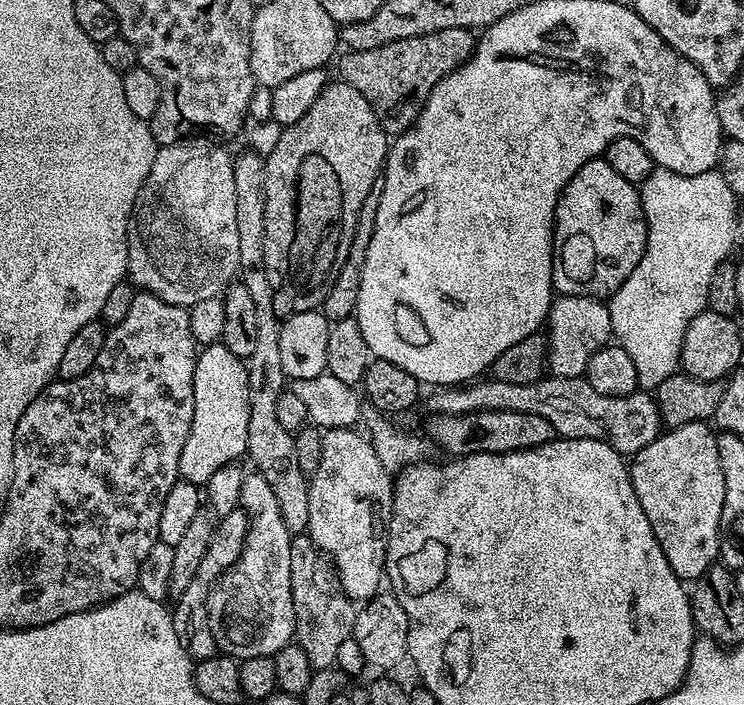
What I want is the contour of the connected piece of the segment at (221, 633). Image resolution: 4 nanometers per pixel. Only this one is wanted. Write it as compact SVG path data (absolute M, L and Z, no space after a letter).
M252 470L245 475L242 482L238 504L250 517L248 533L236 561L216 577L216 583L208 591L208 621L217 649L225 656L241 661L255 656L275 656L278 650L282 650L282 646L286 646L293 639L296 615L290 582L290 546L293 533L289 532L279 512L279 498L275 496L266 478L259 471Z

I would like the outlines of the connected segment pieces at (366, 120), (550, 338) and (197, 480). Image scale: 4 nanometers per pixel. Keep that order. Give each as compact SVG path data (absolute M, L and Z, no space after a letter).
M328 82L306 114L281 131L278 142L266 153L264 162L264 272L273 285L320 283L323 285L333 275L342 249L346 242L351 241L352 234L356 231L356 219L360 216L360 208L366 202L366 198L373 195L374 189L381 179L389 147L390 137L378 122L374 110L370 110L370 102L366 102L366 98L362 98L362 94L358 94L358 90L354 90L354 86L343 82L337 82L337 84Z
M557 295L546 321L546 364L551 375L562 378L583 377L593 354L613 339L608 305L594 296Z
M222 342L207 345L197 355L196 369L194 370L194 418L192 419L192 425L190 426L190 434L186 438L186 442L182 446L182 458L180 459L180 476L183 479L190 481L191 484L197 486L207 485L210 474L214 474L214 470L218 470L222 466L239 461L239 456L243 457L247 450L247 426L250 419L250 406L247 402L247 372L244 369L244 362L241 357L236 356L229 350L228 347Z

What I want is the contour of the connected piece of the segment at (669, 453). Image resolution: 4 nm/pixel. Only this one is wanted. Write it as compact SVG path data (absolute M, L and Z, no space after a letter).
M690 422L686 426L661 431L656 440L630 460L634 494L638 494L638 502L654 530L654 538L658 538L658 546L662 546L662 554L666 554L666 562L670 562L670 570L674 570L682 582L696 581L705 570L717 563L720 556L724 479L718 462L716 438L717 433L707 423Z

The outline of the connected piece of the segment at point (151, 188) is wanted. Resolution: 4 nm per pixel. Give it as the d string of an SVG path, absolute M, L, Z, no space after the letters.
M184 138L177 143L157 147L156 157L150 166L150 174L146 174L146 178L136 195L136 202L132 205L132 214L128 217L127 279L137 289L152 292L166 302L181 306L191 306L211 296L220 296L225 291L226 286L231 285L237 279L240 270L240 255L238 254L238 198L234 190L233 157L231 155L228 156L226 149L219 148L218 145L211 144L208 140L192 139L196 138Z

